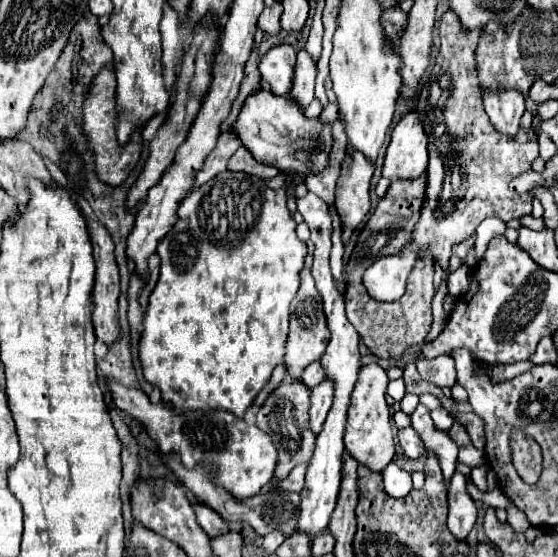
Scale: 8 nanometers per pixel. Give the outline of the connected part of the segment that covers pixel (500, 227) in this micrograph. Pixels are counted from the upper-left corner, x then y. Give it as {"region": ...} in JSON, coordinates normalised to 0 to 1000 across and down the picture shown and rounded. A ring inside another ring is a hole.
{"region":[[[875,390],[867,393],[857,411],[853,411],[853,433],[849,433],[849,447],[853,447],[853,476],[857,469],[864,469],[867,454],[871,454],[871,443],[878,436],[878,425],[885,422],[903,422],[907,415],[907,400],[896,397],[892,390]]]}

